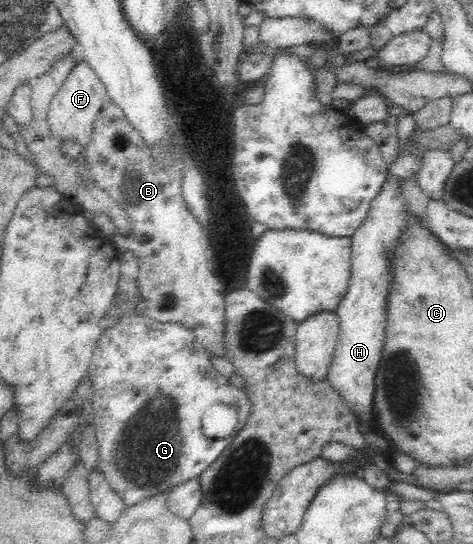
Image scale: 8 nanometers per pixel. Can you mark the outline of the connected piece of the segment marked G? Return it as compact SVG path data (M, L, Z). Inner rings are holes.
M144 314L122 317L114 326L102 331L92 355L88 375L90 381L92 381L92 389L94 389L94 394L92 394L93 426L95 427L95 437L99 450L99 470L104 473L106 481L108 481L112 490L116 491L116 494L120 496L126 507L134 506L137 502L154 496L154 494L169 492L172 487L199 477L226 450L226 447L231 444L233 438L240 431L244 430L244 426L246 426L248 417L250 416L251 402L248 396L246 396L243 387L230 384L230 380L226 379L224 375L215 369L209 352L196 340L196 335L192 330L179 322L158 322ZM216 403L226 404L237 409L239 423L236 426L236 430L226 438L206 438L203 433L203 427L200 422L203 412L208 406Z

